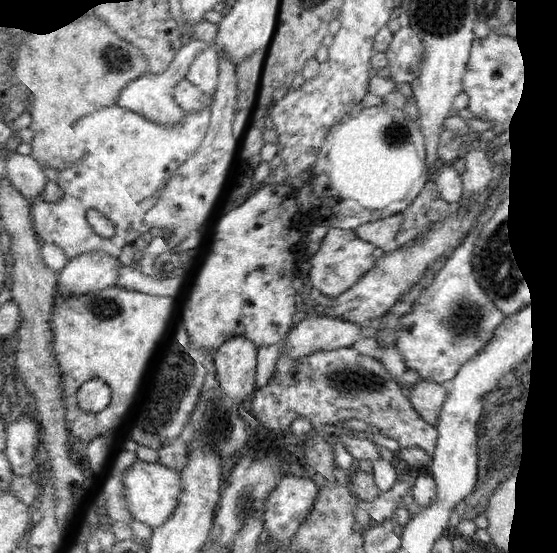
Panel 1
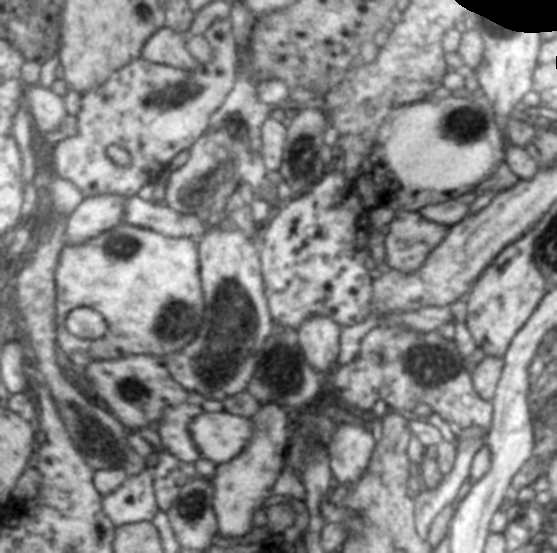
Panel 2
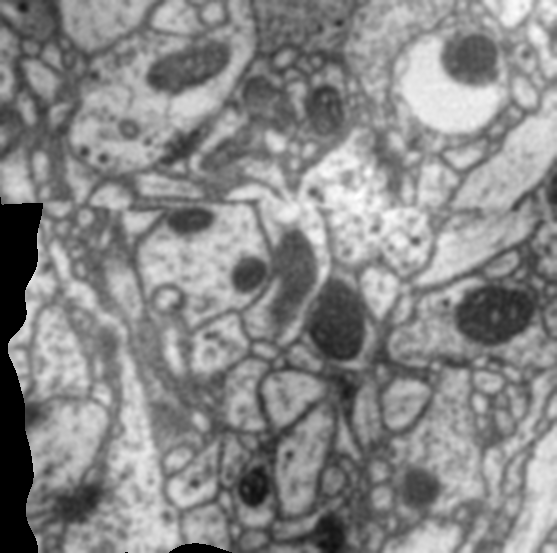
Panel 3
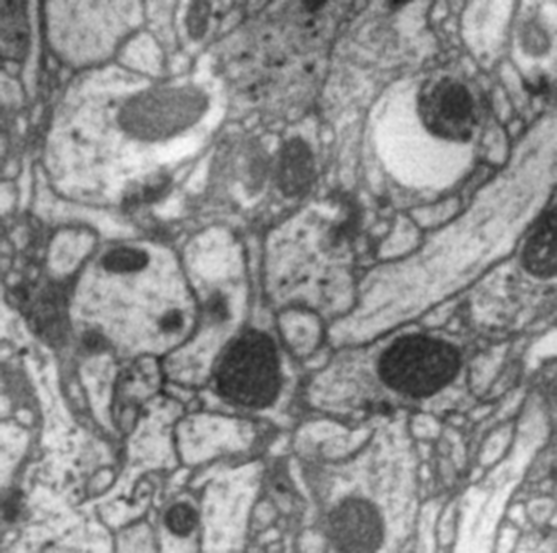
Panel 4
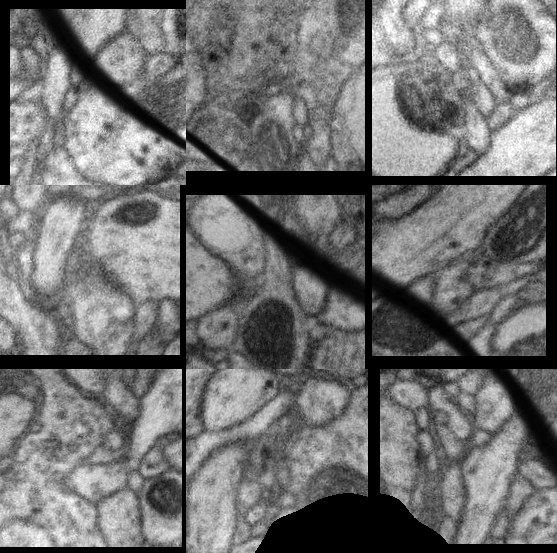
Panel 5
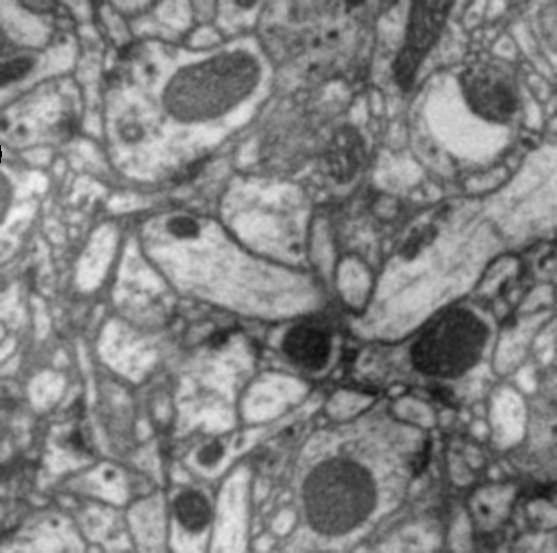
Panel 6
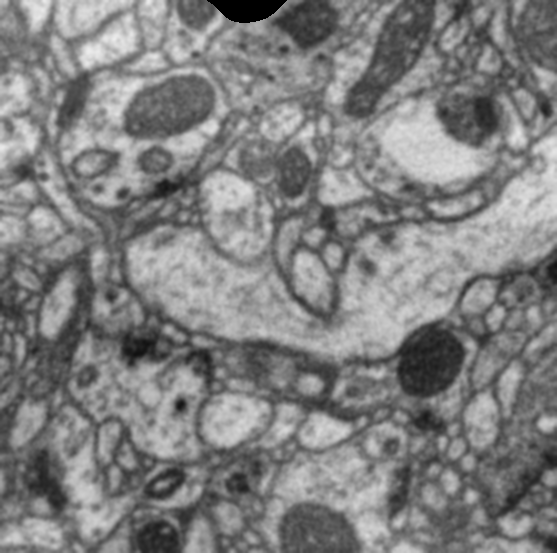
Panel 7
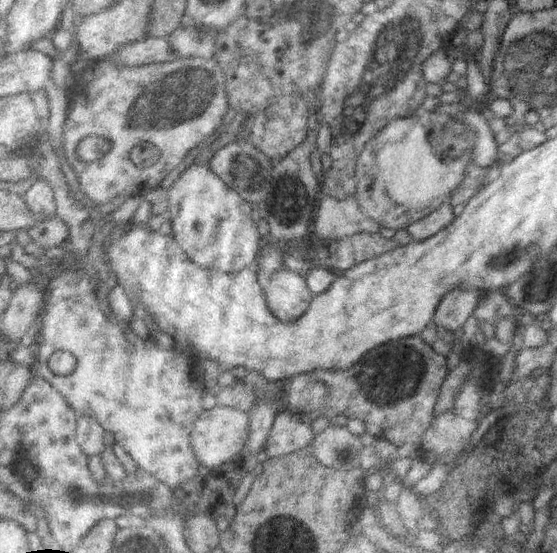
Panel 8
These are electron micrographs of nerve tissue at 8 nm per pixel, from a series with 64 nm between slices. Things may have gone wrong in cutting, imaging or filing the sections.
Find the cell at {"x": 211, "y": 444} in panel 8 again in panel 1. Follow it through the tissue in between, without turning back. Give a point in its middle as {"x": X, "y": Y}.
{"x": 152, "y": 492}

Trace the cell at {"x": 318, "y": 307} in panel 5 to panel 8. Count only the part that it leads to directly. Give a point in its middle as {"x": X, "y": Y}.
{"x": 291, "y": 294}

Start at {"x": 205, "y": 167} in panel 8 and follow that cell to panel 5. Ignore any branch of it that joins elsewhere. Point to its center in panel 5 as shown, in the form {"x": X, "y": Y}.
{"x": 227, "y": 221}

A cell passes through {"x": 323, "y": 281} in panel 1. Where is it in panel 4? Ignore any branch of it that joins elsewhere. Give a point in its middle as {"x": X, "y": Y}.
{"x": 405, "y": 235}

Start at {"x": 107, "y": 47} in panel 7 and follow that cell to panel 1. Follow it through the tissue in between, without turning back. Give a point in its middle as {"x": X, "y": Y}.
{"x": 153, "y": 95}

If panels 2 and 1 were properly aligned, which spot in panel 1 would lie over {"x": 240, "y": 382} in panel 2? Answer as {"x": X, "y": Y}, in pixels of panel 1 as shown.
{"x": 174, "y": 422}

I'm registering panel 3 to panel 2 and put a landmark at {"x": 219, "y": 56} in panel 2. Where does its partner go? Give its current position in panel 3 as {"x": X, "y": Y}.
{"x": 241, "y": 24}

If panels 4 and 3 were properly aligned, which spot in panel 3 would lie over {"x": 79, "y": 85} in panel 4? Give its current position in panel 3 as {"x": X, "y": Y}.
{"x": 99, "y": 56}

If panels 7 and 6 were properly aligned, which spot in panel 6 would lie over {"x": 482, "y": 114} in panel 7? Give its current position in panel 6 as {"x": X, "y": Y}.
{"x": 497, "y": 93}

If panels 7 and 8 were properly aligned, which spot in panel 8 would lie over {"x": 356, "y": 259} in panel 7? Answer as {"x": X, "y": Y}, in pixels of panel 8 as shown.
{"x": 342, "y": 284}

